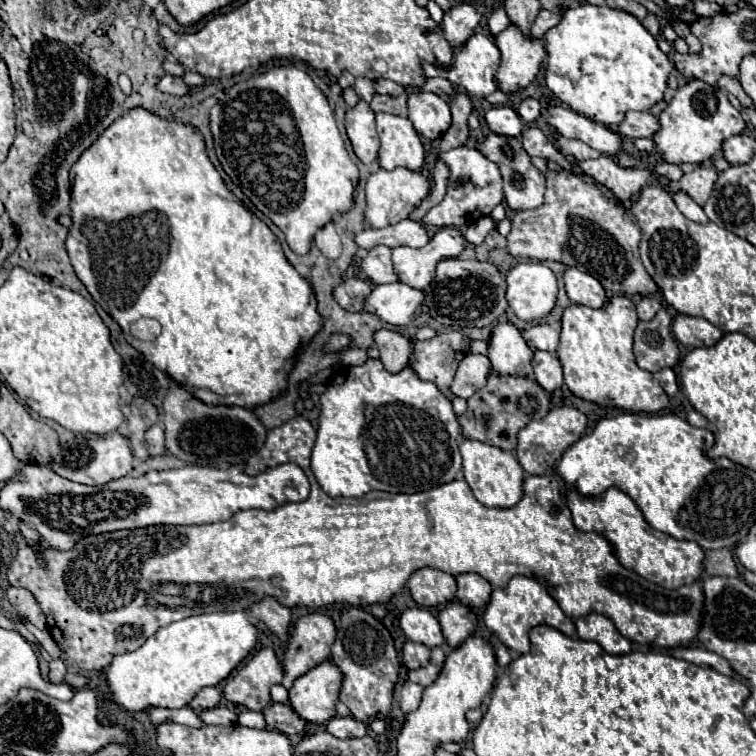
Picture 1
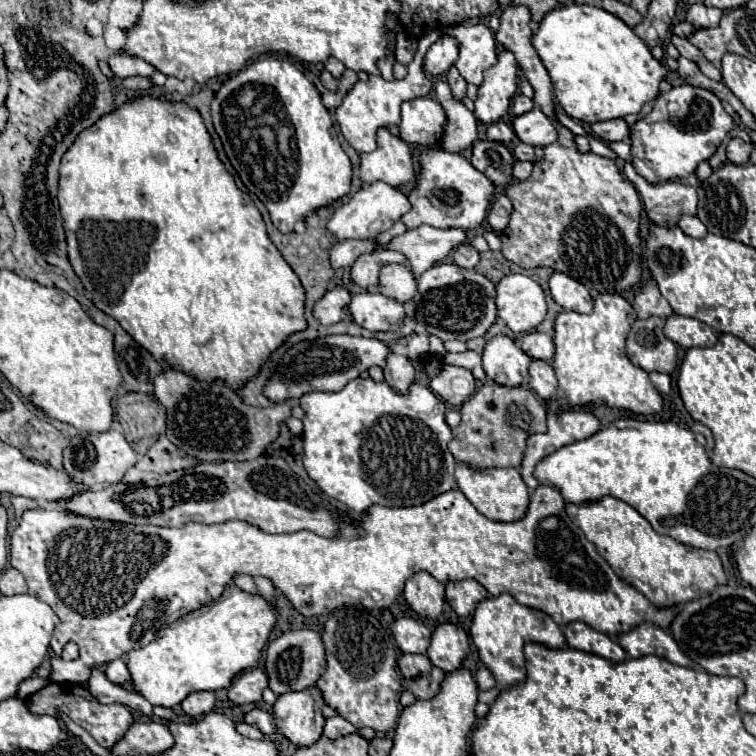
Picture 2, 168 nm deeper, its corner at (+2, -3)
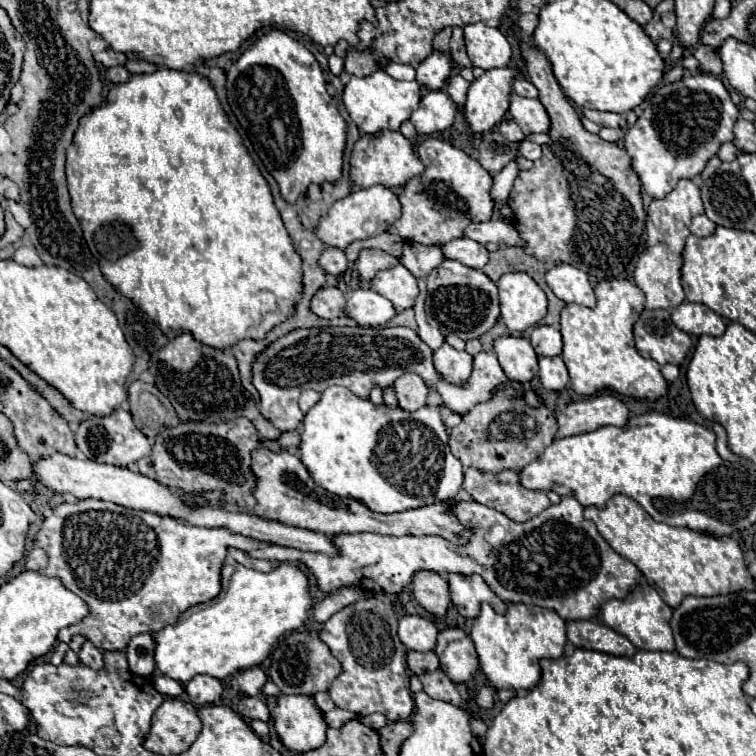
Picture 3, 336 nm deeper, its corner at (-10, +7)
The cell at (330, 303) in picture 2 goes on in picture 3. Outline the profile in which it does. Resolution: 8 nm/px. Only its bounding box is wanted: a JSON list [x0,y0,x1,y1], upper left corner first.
[310,286,344,318]

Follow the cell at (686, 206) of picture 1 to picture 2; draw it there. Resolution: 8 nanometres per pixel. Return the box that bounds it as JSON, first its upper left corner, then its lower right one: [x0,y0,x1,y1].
[678,214,708,238]

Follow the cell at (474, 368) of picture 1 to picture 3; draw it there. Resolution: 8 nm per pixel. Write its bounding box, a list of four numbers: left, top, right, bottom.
[434,342,472,384]

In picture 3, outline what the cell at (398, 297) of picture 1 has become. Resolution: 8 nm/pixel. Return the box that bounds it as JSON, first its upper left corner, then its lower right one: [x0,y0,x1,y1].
[344,290,396,328]

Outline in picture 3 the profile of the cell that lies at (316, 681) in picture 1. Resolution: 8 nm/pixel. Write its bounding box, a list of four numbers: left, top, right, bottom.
[272,696,326,754]

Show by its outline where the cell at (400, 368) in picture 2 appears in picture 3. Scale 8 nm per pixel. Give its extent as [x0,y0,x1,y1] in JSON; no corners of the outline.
[396,374,428,412]

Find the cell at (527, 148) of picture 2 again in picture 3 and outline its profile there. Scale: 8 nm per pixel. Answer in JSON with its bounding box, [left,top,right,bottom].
[520,140,542,160]

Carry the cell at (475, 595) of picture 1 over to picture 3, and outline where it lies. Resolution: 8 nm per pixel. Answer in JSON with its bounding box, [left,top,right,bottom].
[448,574,508,618]

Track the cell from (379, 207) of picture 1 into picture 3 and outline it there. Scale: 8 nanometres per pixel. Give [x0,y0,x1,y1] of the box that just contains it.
[314,186,400,250]

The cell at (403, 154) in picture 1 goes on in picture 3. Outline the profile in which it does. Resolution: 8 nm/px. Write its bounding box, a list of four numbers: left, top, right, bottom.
[348,130,424,188]

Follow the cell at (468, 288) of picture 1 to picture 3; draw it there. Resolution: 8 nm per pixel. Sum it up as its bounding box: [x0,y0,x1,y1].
[426,260,500,340]

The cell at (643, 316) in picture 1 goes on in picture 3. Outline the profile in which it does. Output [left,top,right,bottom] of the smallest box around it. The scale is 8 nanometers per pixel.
[634,180,704,308]

